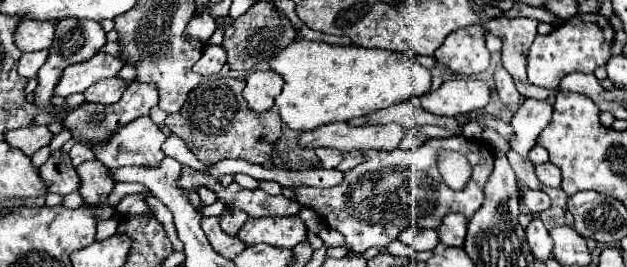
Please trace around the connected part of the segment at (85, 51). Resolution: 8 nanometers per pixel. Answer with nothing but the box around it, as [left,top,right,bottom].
[34,17,106,113]

